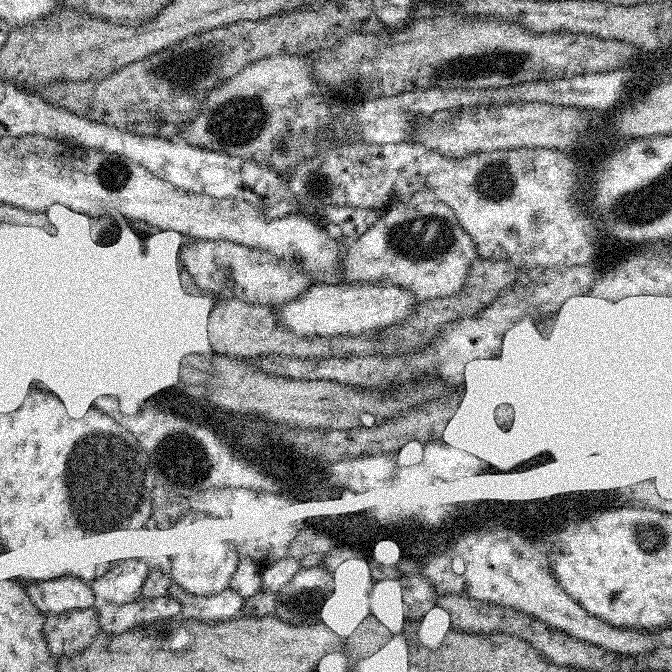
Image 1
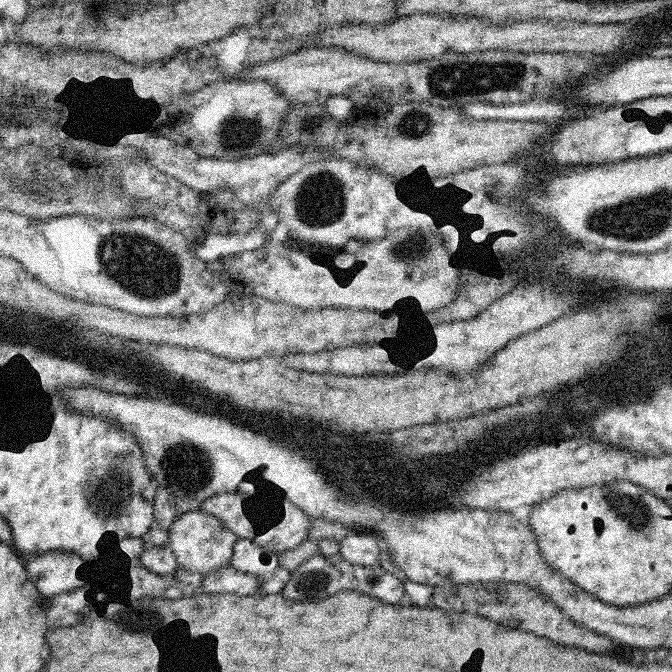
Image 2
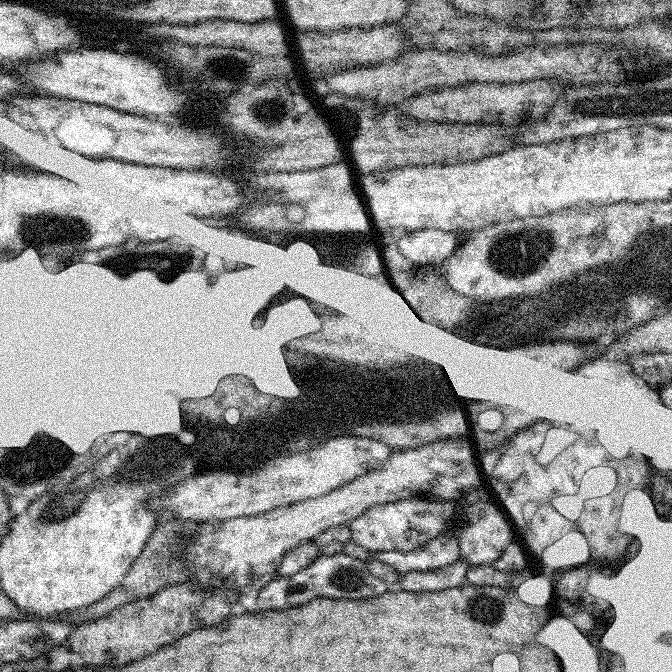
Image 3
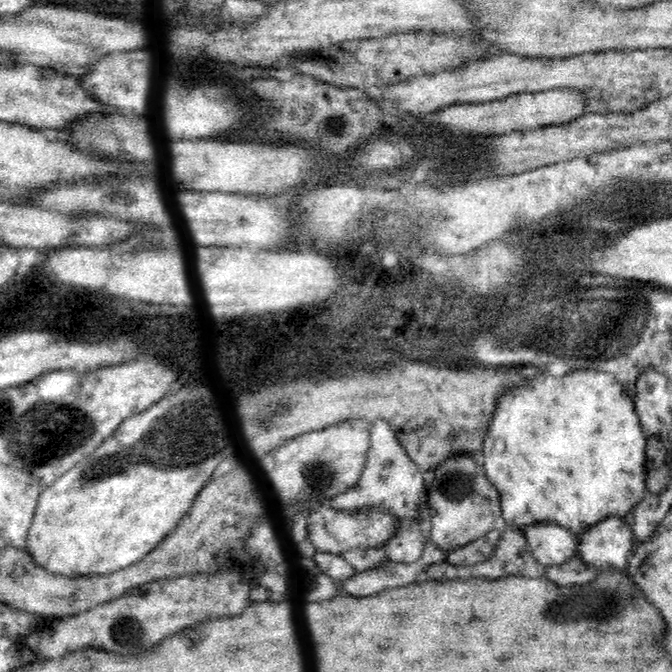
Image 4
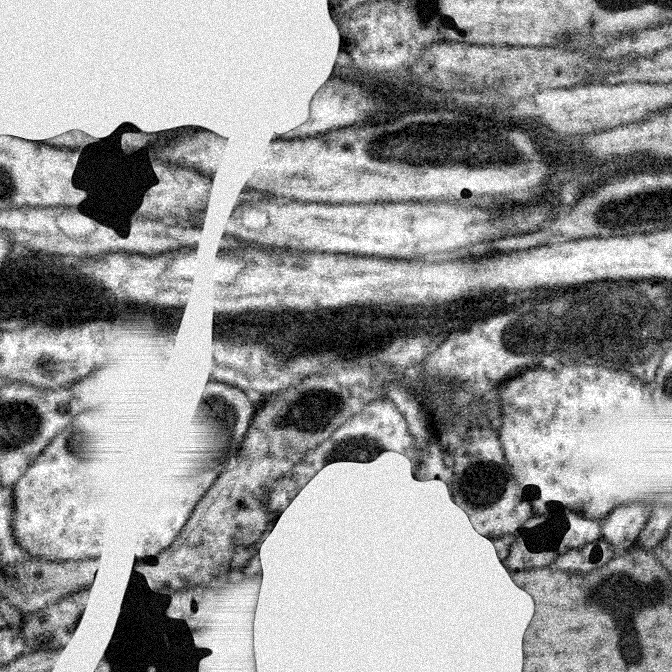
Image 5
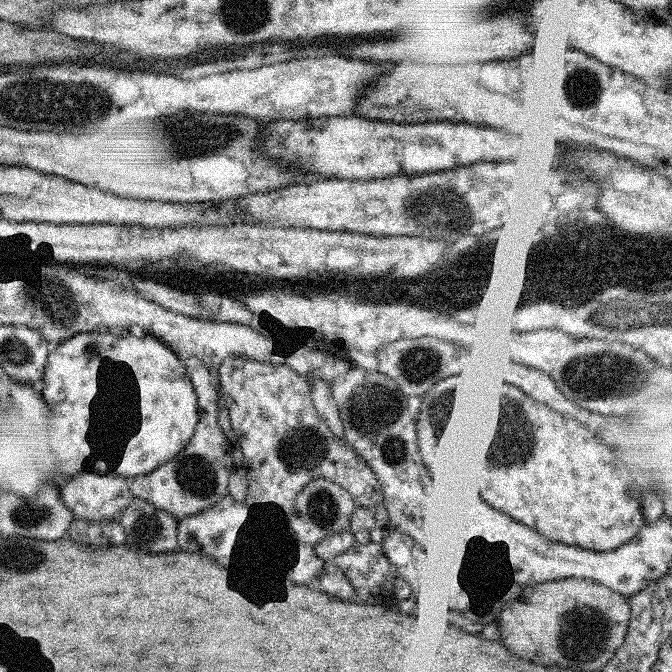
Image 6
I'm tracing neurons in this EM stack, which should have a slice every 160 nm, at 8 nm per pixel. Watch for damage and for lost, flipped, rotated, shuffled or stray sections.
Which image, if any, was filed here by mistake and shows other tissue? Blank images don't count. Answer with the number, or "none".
none

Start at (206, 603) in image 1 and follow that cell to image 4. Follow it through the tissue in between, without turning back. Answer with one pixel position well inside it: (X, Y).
(387, 575)

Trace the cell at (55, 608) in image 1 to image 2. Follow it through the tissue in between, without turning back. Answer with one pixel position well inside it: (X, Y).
(58, 574)

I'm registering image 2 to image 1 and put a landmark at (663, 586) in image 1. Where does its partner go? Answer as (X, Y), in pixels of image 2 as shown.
(661, 577)

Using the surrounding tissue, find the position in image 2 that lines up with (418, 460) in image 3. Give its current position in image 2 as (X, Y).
(257, 447)

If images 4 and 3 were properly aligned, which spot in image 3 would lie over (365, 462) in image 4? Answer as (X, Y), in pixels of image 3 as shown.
(389, 469)

